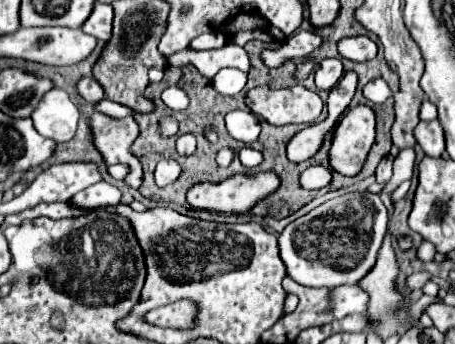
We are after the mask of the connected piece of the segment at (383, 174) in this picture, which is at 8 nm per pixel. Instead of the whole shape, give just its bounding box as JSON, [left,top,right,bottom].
[375,154,395,184]

